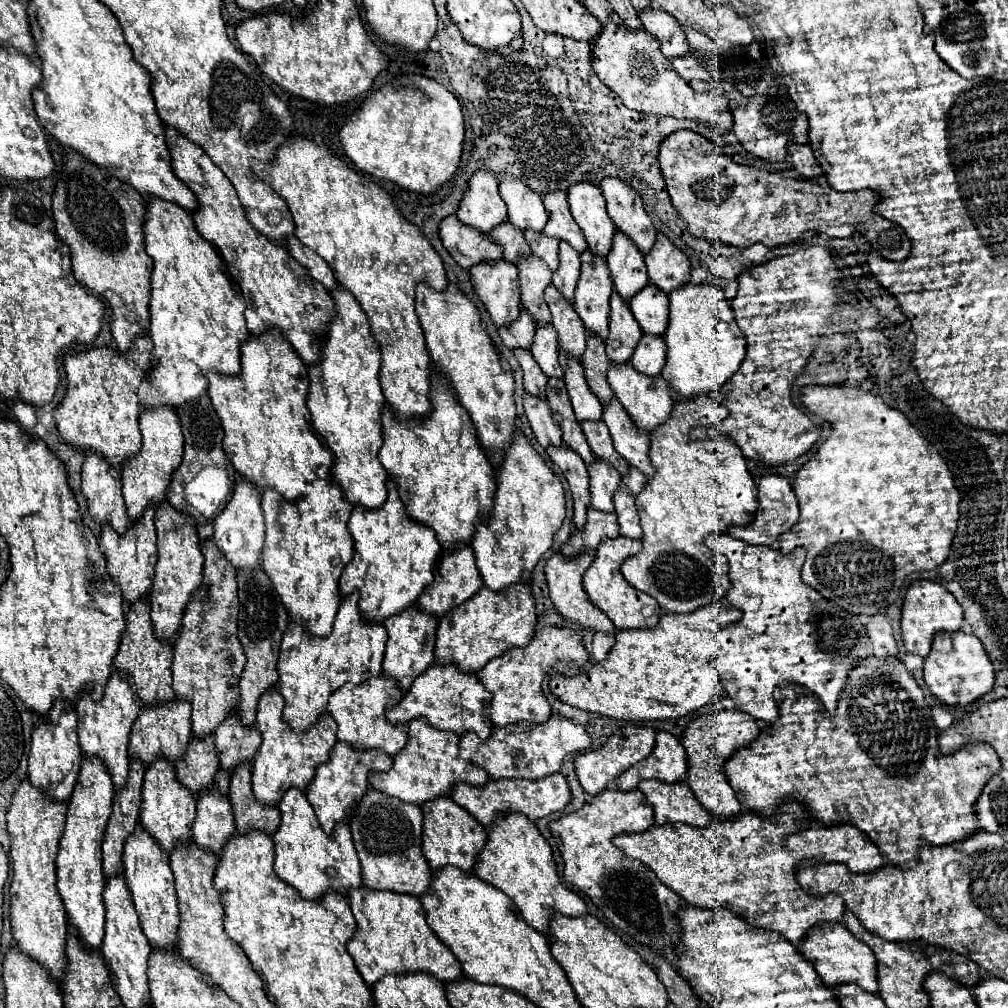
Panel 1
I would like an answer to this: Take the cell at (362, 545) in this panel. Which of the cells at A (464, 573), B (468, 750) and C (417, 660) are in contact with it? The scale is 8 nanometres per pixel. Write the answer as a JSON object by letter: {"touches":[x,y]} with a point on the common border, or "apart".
{"A":{"touches":[432,581]},"B":"apart","C":{"touches":[399,612]}}

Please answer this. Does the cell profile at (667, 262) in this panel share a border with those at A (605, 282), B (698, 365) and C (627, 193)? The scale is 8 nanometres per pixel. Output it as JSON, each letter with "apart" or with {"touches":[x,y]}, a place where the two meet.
{"A":"apart","B":{"touches":[678,287]},"C":{"touches":[653,244]}}

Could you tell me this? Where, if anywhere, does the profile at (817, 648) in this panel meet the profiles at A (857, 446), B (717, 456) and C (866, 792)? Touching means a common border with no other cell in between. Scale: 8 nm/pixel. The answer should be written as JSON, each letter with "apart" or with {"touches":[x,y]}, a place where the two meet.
{"A":{"touches":[816,589]},"B":{"touches":[707,546]},"C":{"touches":[814,693]}}

